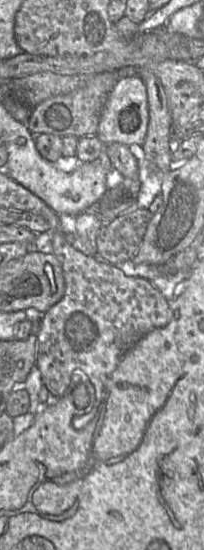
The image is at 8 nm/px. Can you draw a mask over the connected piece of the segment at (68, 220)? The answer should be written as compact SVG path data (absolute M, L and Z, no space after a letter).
M90 212L58 215L61 231L72 247L87 256L96 256L96 239L105 222L95 213Z

